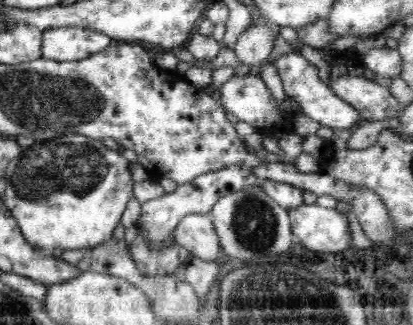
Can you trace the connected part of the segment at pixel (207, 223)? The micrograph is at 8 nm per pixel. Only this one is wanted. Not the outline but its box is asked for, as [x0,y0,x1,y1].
[174,212,222,262]

